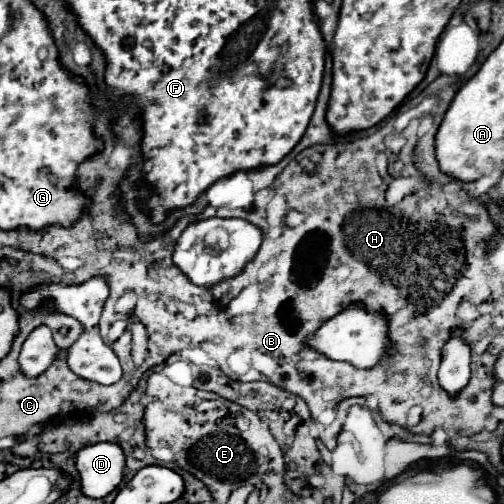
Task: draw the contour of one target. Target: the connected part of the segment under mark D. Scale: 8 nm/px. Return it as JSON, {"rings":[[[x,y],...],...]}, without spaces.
{"rings":[[[114,442],[84,446],[74,456],[80,474],[80,490],[88,498],[104,498],[122,480],[124,452]]]}

